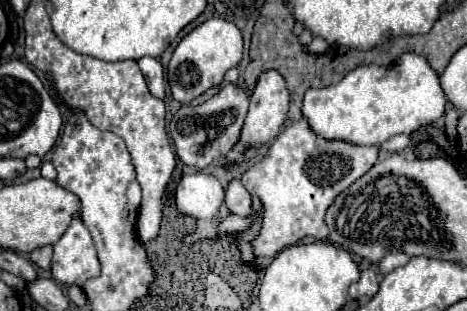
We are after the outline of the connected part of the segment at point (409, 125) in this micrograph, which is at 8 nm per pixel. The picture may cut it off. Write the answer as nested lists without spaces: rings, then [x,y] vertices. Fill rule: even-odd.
[[[405,53],[401,59],[397,59],[393,65],[377,67],[357,67],[351,73],[347,73],[339,83],[323,87],[323,89],[307,89],[303,97],[301,113],[309,123],[309,129],[327,141],[347,141],[353,145],[381,145],[383,141],[401,135],[401,133],[413,133],[421,125],[437,121],[445,113],[445,93],[439,85],[437,73],[429,69],[429,63],[421,55]]]

